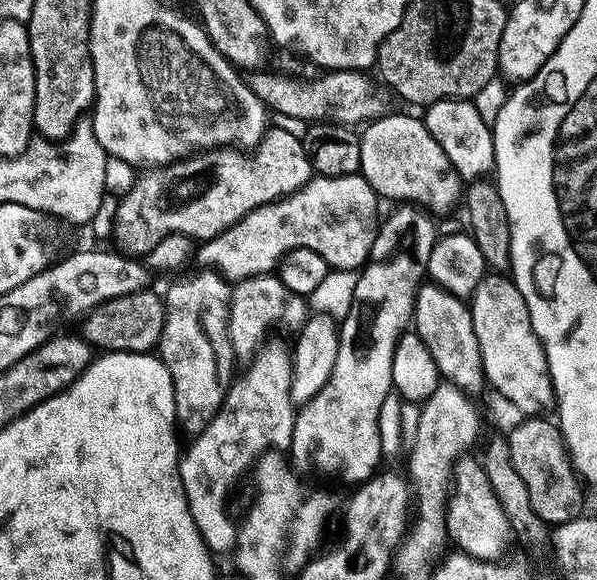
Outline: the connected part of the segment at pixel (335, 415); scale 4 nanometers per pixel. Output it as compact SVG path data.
M402 203L395 209L398 210L387 221L385 218L379 224L376 243L372 243L370 260L358 273L352 307L346 316L341 318L336 367L332 367L328 383L324 383L324 387L316 391L313 399L306 402L294 414L294 430L288 453L299 470L310 469L315 465L320 472L331 473L342 481L361 483L375 476L379 468L377 465L384 460L380 443L380 407L384 407L384 399L391 396L394 388L392 355L396 355L398 340L411 328L414 300L427 276L426 264L436 240L434 225L429 221L431 218L421 208L410 203Z

